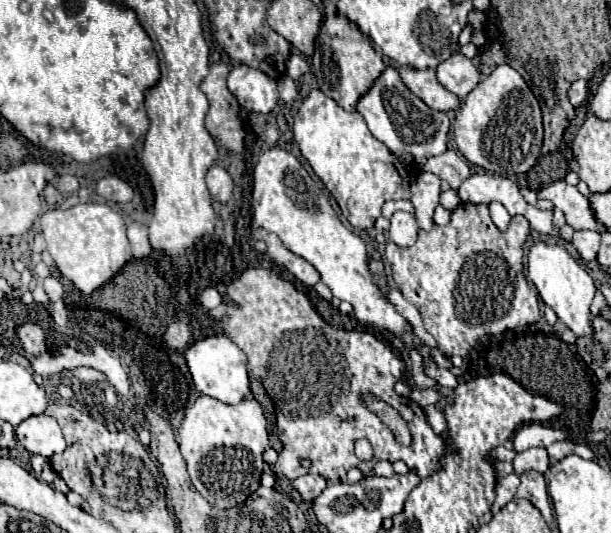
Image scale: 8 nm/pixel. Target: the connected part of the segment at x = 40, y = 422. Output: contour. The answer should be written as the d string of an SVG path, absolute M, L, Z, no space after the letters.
M33 415L25 419L17 429L19 443L33 455L51 457L65 451L65 439L59 423L49 415Z

